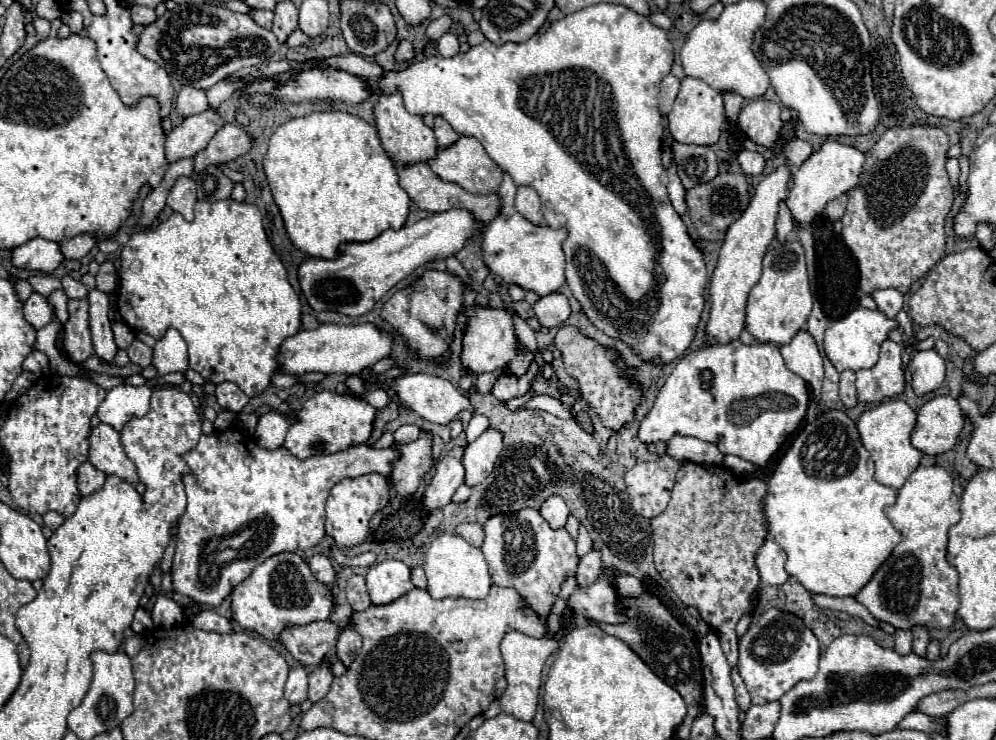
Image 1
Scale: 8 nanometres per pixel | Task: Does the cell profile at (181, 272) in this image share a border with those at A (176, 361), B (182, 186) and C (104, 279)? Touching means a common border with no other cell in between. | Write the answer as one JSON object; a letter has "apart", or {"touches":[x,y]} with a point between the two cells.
{"A":{"touches":[183,340]},"B":{"touches":[183,215]},"C":{"touches":[117,280]}}

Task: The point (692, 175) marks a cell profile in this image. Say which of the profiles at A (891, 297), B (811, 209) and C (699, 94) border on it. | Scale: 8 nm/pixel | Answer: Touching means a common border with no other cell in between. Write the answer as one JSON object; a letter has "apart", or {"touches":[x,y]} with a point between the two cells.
{"A":"apart","B":"apart","C":{"touches":[691,143]}}

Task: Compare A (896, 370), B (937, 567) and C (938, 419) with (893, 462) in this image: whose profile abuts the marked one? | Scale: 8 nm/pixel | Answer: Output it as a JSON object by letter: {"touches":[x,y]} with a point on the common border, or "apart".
{"A":{"touches":[887,399]},"B":{"touches":[907,477]},"C":{"touches":[911,433]}}

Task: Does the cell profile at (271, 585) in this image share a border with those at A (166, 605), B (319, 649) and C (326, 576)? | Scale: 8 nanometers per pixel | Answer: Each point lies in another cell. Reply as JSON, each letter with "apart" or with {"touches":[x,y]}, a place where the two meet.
{"A":"apart","B":{"touches":[301,625]},"C":{"touches":[315,576]}}

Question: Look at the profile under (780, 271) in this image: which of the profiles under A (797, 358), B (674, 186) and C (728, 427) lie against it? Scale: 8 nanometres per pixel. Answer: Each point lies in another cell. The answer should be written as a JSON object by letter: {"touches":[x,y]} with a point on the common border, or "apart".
{"A":{"touches":[792,338]},"B":"apart","C":{"touches":[769,342]}}

